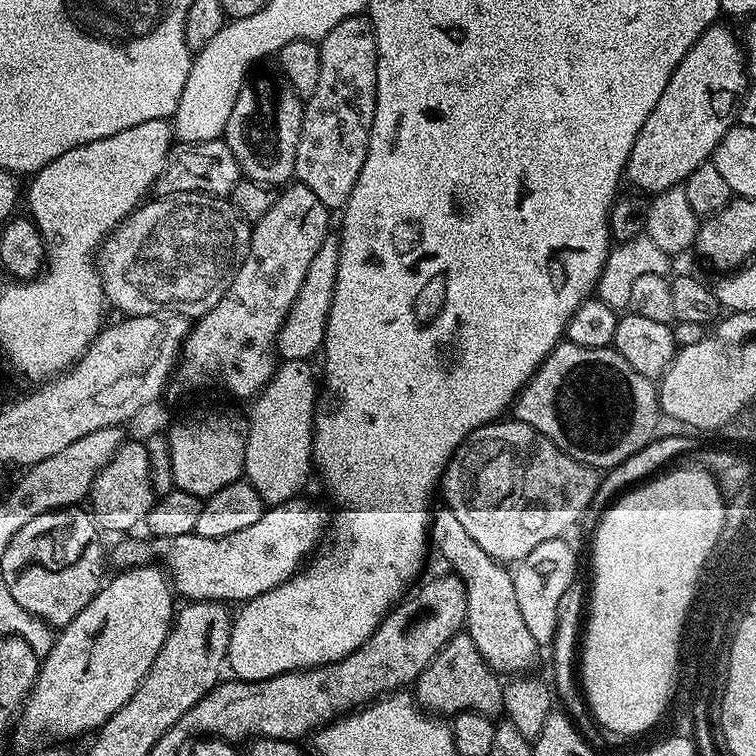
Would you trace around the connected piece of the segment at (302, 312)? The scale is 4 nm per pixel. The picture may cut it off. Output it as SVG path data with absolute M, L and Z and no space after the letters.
M329 234L322 242L318 254L314 254L314 262L310 262L310 270L306 270L302 290L298 290L298 298L294 298L288 317L284 319L284 327L276 336L276 350L284 360L311 361L312 355L315 352L317 355L323 349L330 302L334 298L339 257L340 241L335 235Z

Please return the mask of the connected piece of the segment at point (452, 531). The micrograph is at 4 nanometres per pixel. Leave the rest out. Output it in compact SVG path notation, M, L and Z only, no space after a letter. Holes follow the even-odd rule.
M446 506L435 509L430 525L430 540L433 545L440 547L442 555L448 559L453 573L464 581L466 590L466 610L468 623L466 635L475 642L482 658L497 673L524 674L536 660L538 645L534 634L530 634L530 626L526 626L526 618L518 606L518 590L514 590L514 578L501 561L496 560L470 534L462 522L458 522L454 510ZM440 508L440 509L439 509Z

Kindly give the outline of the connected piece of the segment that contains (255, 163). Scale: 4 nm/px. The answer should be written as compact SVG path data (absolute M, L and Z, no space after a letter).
M255 76L238 90L222 139L230 146L241 173L247 179L269 186L284 186L293 179L296 171L296 151L300 131L304 129L304 104L287 80Z

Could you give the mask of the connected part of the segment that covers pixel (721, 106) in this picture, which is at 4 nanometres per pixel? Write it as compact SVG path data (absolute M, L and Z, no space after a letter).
M713 24L700 35L694 46L690 46L686 58L678 62L670 82L666 82L666 90L662 90L658 106L654 106L650 118L642 122L642 130L638 130L638 138L634 138L634 150L630 150L626 169L627 183L629 180L636 187L633 189L644 194L655 194L683 185L684 179L694 174L698 166L711 161L718 142L722 142L724 135L737 123L738 109L750 87L750 77L745 71L745 49L741 41L736 41L735 34L730 29L723 28L722 24Z

